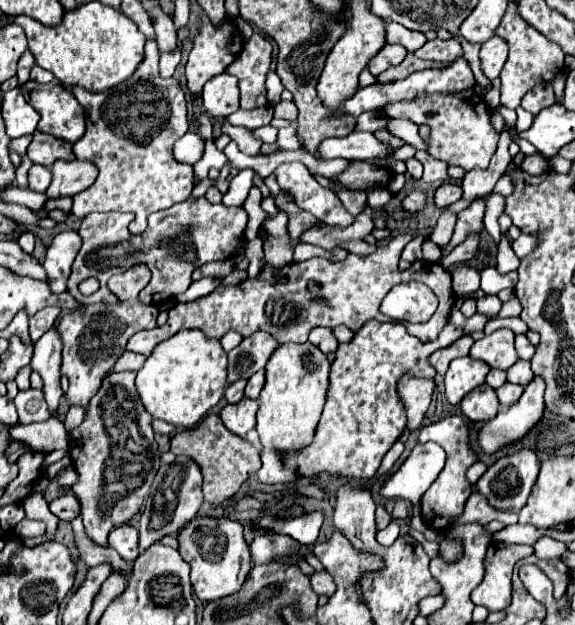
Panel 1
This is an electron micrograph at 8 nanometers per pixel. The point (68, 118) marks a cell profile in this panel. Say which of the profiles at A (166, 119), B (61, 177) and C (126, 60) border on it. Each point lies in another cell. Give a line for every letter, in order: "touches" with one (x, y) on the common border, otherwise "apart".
A: touches (85, 115)
B: apart
C: touches (62, 84)

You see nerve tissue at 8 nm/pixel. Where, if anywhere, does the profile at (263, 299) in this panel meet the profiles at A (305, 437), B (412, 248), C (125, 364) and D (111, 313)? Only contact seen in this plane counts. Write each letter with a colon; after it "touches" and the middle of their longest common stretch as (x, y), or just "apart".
A: touches (293, 342)
B: touches (405, 245)
C: touches (137, 352)
D: touches (138, 332)

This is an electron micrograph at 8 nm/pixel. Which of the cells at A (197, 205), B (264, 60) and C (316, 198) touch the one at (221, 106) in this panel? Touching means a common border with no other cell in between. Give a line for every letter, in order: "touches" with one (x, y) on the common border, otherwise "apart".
A: apart
B: touches (237, 86)
C: apart

